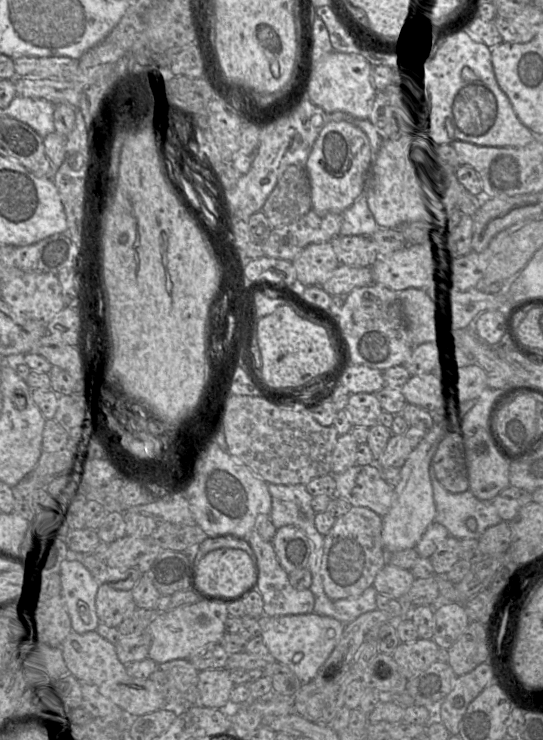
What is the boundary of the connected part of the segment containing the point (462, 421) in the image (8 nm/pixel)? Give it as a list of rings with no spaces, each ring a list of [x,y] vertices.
[[[488,387],[475,397],[474,404],[453,423],[453,427],[464,435],[489,424],[493,406],[497,398],[506,390]]]

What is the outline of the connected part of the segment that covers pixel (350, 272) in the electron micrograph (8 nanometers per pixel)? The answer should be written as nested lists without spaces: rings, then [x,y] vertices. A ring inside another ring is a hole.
[[[339,265],[320,285],[331,296],[346,296],[352,290],[372,284],[370,268],[354,268]]]

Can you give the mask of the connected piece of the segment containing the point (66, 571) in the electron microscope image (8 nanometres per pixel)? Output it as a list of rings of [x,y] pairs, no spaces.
[[[77,560],[64,567],[62,573],[63,603],[70,617],[71,630],[78,634],[96,631],[100,622],[95,599],[100,584]]]

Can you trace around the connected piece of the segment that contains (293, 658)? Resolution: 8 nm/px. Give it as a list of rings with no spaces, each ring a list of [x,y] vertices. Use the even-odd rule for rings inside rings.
[[[312,612],[271,617],[262,638],[273,661],[286,665],[302,683],[308,683],[331,655],[344,629],[345,625],[337,619]]]

